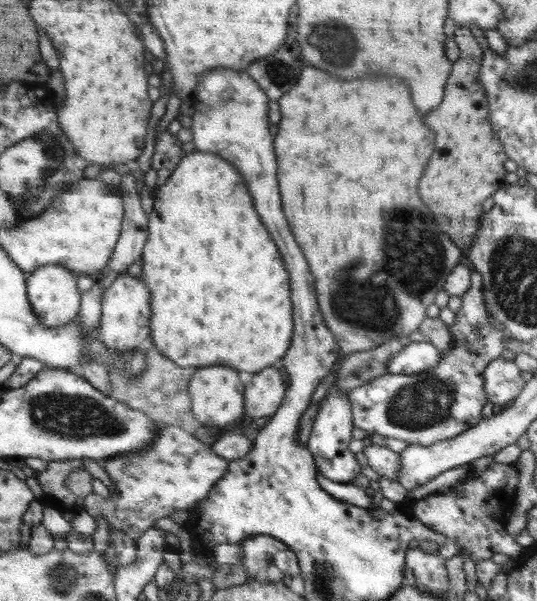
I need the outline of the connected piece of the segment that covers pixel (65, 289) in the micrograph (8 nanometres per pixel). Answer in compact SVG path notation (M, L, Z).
M46 264L30 272L28 295L30 306L38 315L38 320L42 322L42 326L48 328L68 326L79 316L81 308L80 291L76 287L76 275L61 265Z

